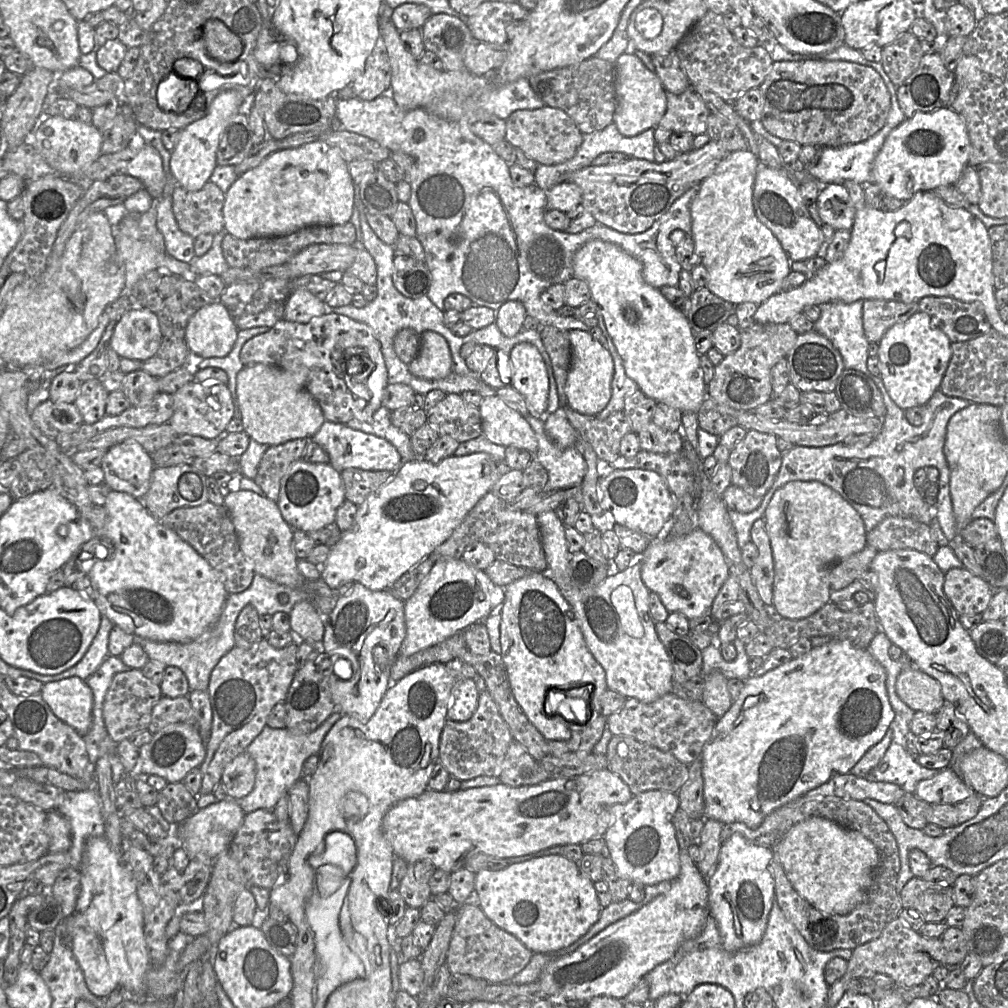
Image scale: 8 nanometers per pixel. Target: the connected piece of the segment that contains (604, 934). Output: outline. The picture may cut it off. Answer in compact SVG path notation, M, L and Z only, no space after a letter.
M688 850L680 851L680 873L671 881L670 890L643 905L636 912L609 925L599 934L571 954L548 963L539 983L553 1005L566 1005L568 1000L590 1001L595 997L624 999L637 982L659 964L669 960L686 941L702 931L708 916L708 885L689 856Z

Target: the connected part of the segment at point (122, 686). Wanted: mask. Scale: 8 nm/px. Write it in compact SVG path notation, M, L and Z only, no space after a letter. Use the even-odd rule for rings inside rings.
M139 669L115 674L103 704L103 719L111 739L118 743L148 729L153 707L161 697L160 687L145 677Z

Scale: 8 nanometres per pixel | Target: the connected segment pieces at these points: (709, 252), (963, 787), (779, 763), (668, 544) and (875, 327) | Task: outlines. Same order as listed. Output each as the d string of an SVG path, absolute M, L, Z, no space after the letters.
M749 150L729 153L713 173L700 182L691 202L691 236L696 252L708 272L706 287L715 295L738 305L753 302L757 305L781 291L782 283L790 273L791 260L779 240L756 216L753 206L753 186L759 161Z
M947 767L932 778L918 782L914 793L929 804L955 805L968 798L973 792L958 773Z
M835 639L823 646L813 647L809 653L794 658L762 676L750 676L745 679L739 697L733 701L729 710L718 719L712 737L705 744L700 756L704 782L704 818L717 820L723 825L741 822L749 828L755 829L776 809L795 801L810 790L826 783L835 775L849 773L862 756L883 739L894 719L895 713L888 699L885 682L884 667L868 649L858 648L850 641Z
M700 528L684 536L671 536L667 530L650 539L642 554L642 580L650 592L657 593L669 612L679 612L688 619L701 617L711 612L712 604L721 587L730 576L730 565L722 550L711 536Z
M884 299L864 300L862 318L867 340L879 343L890 327L907 321L917 311L918 301L904 303Z

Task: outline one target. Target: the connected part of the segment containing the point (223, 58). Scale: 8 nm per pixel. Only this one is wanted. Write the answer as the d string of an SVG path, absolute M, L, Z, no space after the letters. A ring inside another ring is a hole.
M219 19L205 23L203 36L208 54L218 62L235 62L244 51L242 40Z

